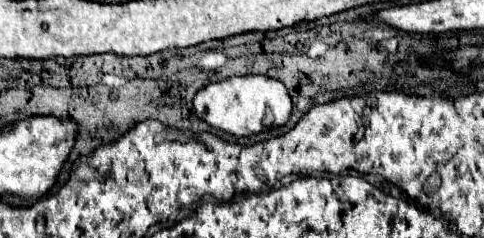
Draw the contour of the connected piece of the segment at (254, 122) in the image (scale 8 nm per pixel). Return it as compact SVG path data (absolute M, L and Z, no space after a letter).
M232 76L202 88L194 96L194 110L212 128L242 138L260 134L272 126L284 126L292 114L292 100L280 80L268 76Z

